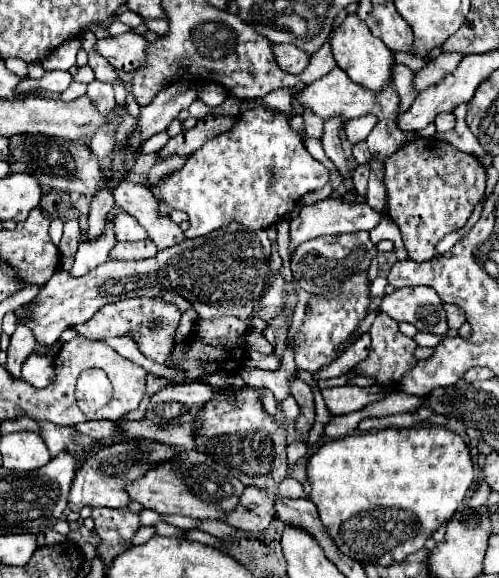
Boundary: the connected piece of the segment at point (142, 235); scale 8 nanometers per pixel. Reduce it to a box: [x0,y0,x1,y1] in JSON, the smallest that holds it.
[113,212,147,242]

